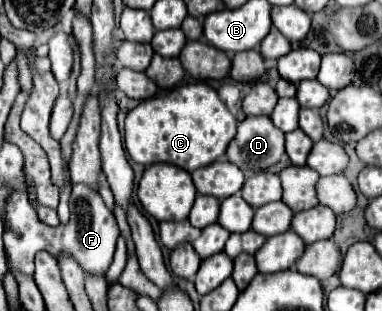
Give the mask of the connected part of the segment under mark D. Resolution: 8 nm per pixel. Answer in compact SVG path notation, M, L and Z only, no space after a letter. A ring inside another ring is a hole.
M246 117L228 145L228 161L240 171L266 171L284 155L284 133L266 117Z

